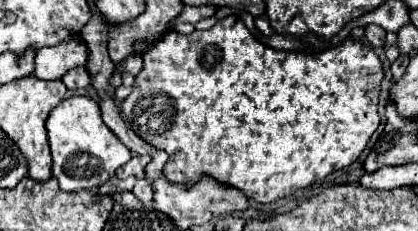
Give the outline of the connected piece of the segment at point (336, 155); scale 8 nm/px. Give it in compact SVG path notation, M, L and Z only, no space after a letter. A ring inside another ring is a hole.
M228 16L224 20L218 20L210 30L204 30L204 32L196 30L196 32L192 32L188 36L178 34L174 30L166 32L162 36L162 40L158 40L154 46L150 46L142 54L142 60L144 60L144 68L134 80L136 88L122 102L124 120L144 142L152 144L154 148L160 148L160 150L168 152L168 162L166 162L166 168L164 168L164 176L172 184L182 184L186 188L196 184L202 176L210 176L218 184L242 190L248 198L252 198L252 200L256 200L260 204L270 204L270 202L276 202L280 198L286 198L286 196L294 194L296 190L302 190L302 188L306 188L310 184L316 184L316 182L324 180L328 174L352 164L362 154L362 150L366 148L370 136L374 134L374 130L380 124L376 106L378 106L378 96L380 96L380 82L384 78L382 62L374 54L372 48L362 46L358 40L352 40L352 38L346 38L340 46L328 48L328 50L318 52L318 54L282 52L282 50L272 50L272 48L264 46L262 42L258 42L248 32L248 28L242 24L242 20L238 20L234 16Z

